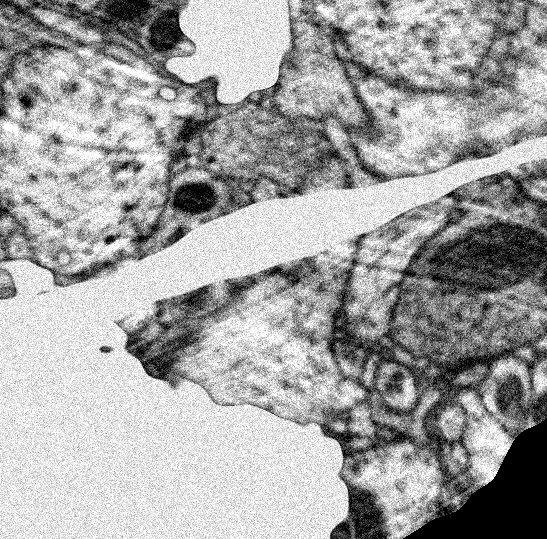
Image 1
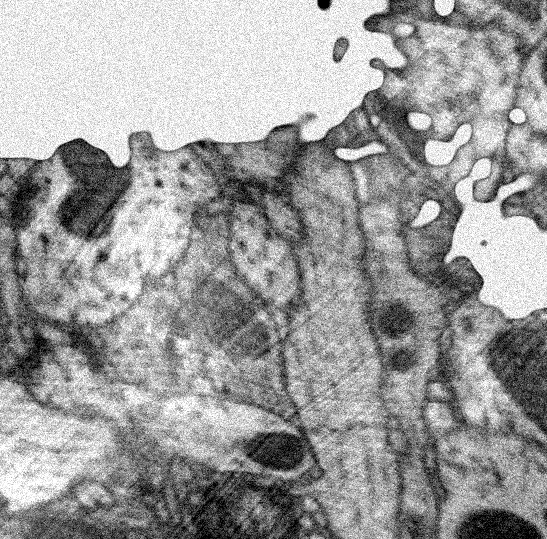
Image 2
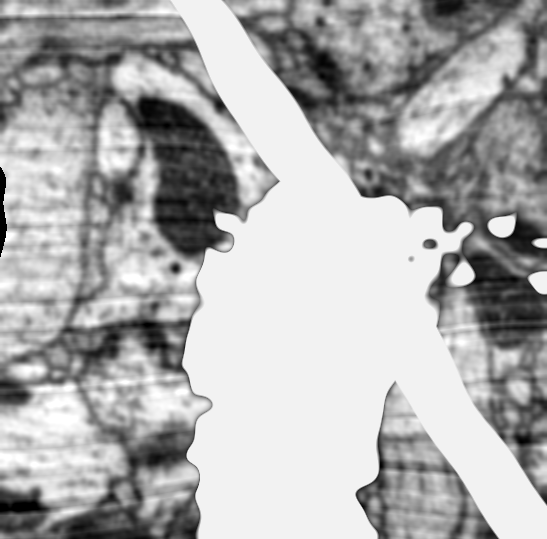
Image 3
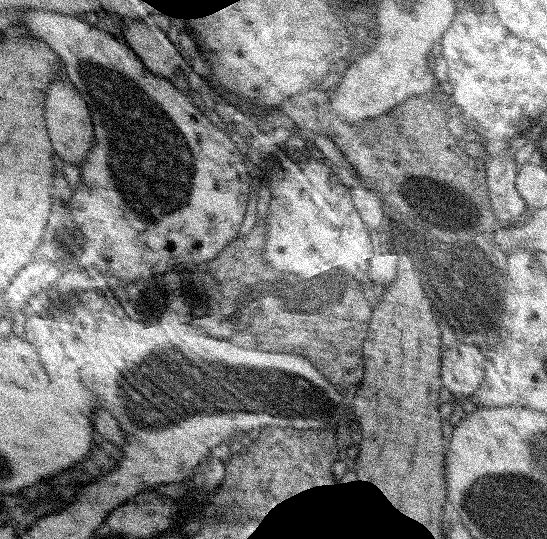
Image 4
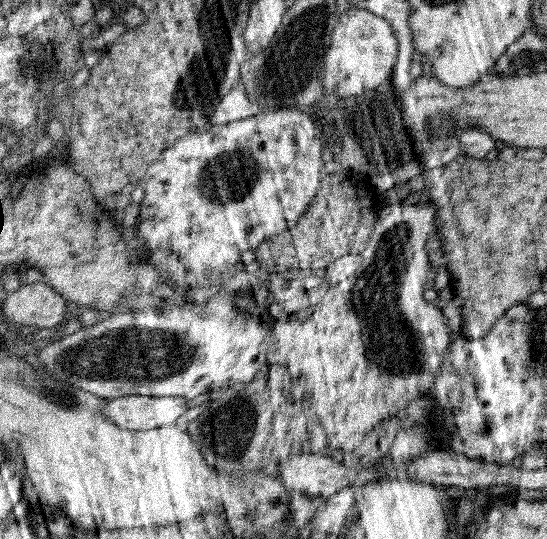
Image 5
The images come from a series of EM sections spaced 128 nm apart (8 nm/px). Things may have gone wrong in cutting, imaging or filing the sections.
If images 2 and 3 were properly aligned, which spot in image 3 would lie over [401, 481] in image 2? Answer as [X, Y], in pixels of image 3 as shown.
[458, 495]

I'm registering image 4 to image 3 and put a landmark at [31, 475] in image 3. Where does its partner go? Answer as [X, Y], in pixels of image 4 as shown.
[18, 420]

